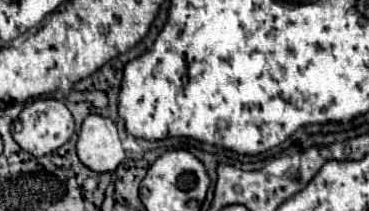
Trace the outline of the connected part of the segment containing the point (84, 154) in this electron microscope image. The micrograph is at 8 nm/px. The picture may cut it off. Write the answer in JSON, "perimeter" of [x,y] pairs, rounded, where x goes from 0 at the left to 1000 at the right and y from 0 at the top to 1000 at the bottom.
{"perimeter":[[[238,545],[206,668],[217,763],[249,810],[309,810],[336,763],[336,697],[314,592],[276,545]]]}

